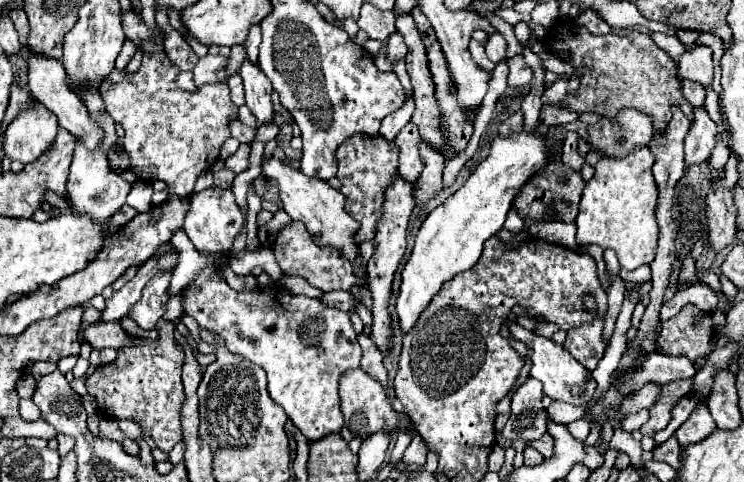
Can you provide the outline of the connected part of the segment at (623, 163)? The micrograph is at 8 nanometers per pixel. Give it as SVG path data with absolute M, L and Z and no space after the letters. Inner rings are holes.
M649 146L637 148L625 158L601 158L595 166L595 176L585 184L577 224L577 244L597 244L601 248L613 248L623 268L635 270L643 264L653 262L657 246L657 186L653 182L651 166L655 156Z

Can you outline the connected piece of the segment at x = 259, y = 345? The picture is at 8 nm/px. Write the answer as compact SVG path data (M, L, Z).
M207 264L201 272L197 272L191 282L181 290L181 296L183 310L193 316L201 328L219 334L233 354L249 358L253 364L261 366L267 372L269 396L273 398L273 402L285 408L287 416L309 442L315 442L327 434L341 430L343 414L339 408L337 382L345 370L357 368L361 360L357 332L353 330L347 312L339 312L323 304L321 300L295 296L279 284L255 290L233 290L223 278L223 272L217 264Z

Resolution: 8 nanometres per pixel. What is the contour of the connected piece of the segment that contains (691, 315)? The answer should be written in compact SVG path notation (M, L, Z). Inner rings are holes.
M687 304L675 318L663 322L657 352L667 356L687 356L691 362L707 358L711 354L715 330L711 318L695 320L697 314L701 314L701 310Z

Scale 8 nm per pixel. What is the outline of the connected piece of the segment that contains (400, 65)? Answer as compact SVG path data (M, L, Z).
M399 60L399 61L394 62L393 71L396 73L397 77L399 78L407 96L411 95L412 86L411 86L410 79L405 68L405 61Z

